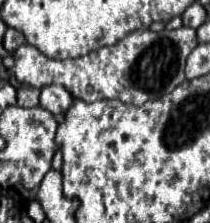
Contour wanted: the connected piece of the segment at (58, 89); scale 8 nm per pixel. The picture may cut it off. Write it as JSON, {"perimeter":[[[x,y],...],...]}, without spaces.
{"perimeter":[[[47,85],[41,89],[41,107],[51,111],[53,115],[65,113],[71,103],[73,103],[73,97],[61,85]]]}

